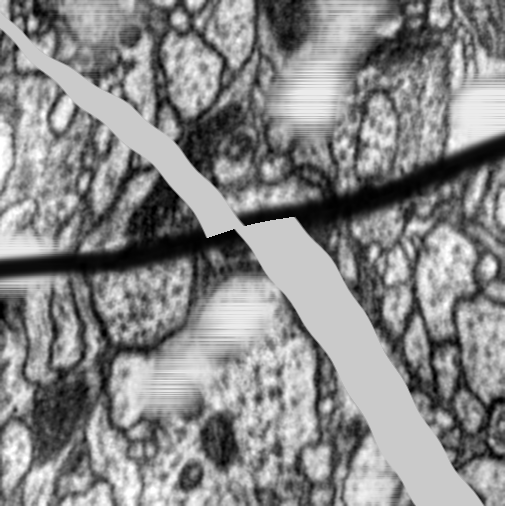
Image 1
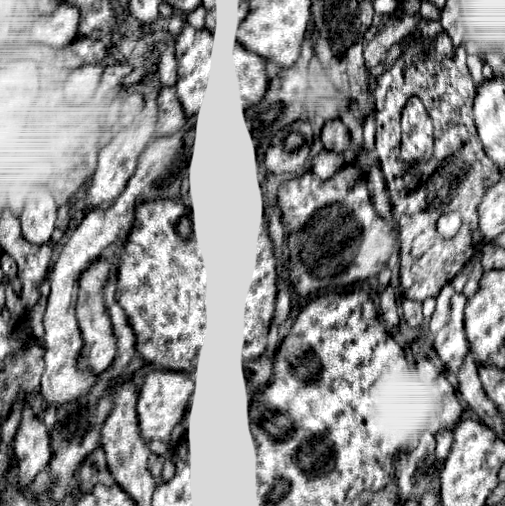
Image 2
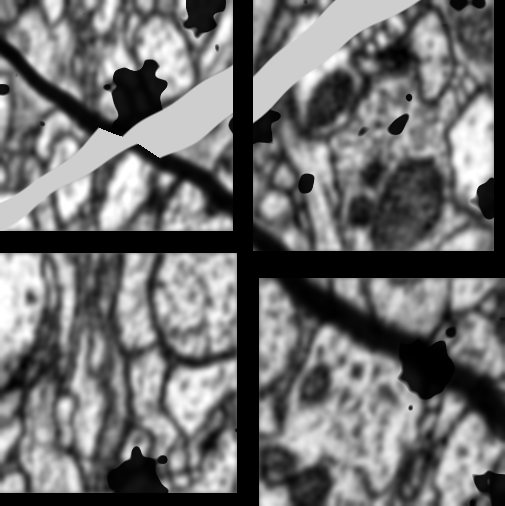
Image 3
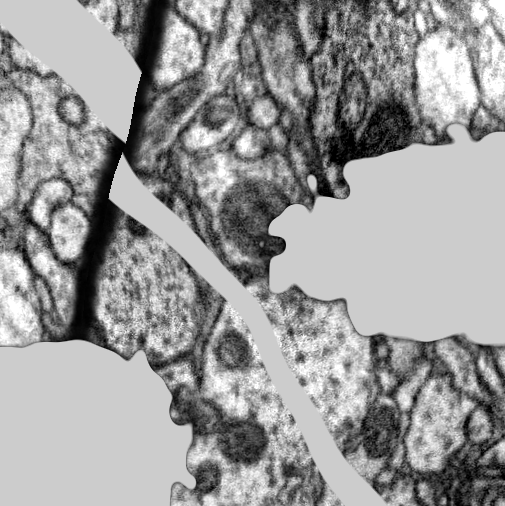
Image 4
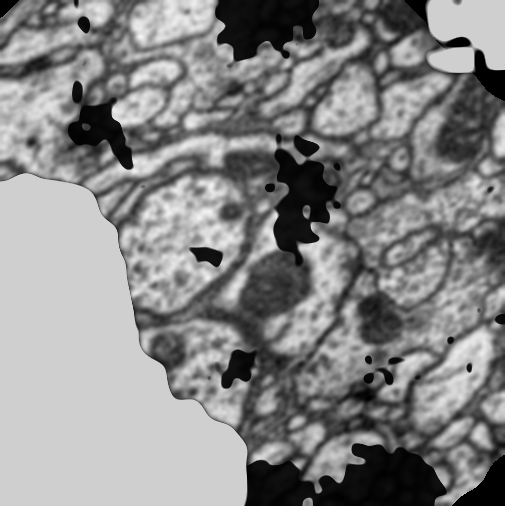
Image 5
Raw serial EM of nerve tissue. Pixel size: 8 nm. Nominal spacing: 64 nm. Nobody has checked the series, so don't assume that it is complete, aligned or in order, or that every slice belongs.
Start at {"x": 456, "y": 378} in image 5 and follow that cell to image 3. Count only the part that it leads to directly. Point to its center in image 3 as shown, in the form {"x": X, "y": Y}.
{"x": 481, "y": 141}

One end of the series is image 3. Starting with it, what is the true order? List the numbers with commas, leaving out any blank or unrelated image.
3, 4, 2, 1, 5

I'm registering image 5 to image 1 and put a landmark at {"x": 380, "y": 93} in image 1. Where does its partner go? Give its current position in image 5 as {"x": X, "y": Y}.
{"x": 448, "y": 255}

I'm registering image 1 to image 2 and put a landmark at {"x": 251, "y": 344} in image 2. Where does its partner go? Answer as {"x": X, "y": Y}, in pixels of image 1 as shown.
{"x": 172, "y": 322}

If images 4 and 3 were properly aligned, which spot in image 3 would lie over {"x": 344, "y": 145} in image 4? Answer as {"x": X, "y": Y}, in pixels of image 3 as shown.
{"x": 363, "y": 208}

